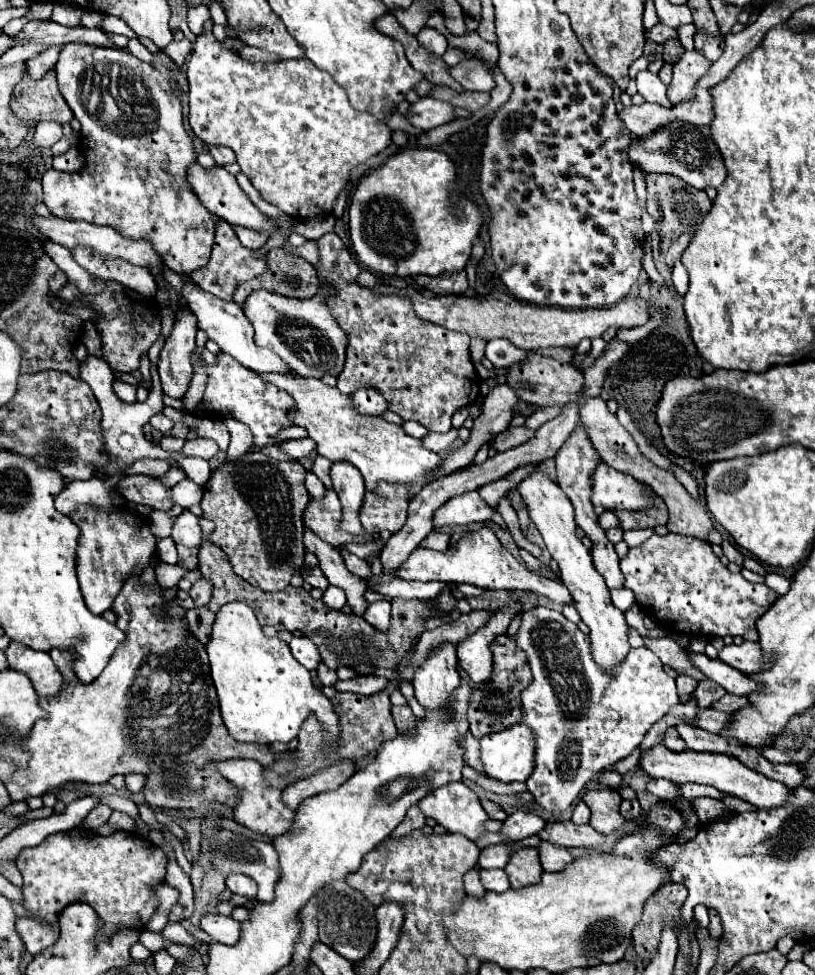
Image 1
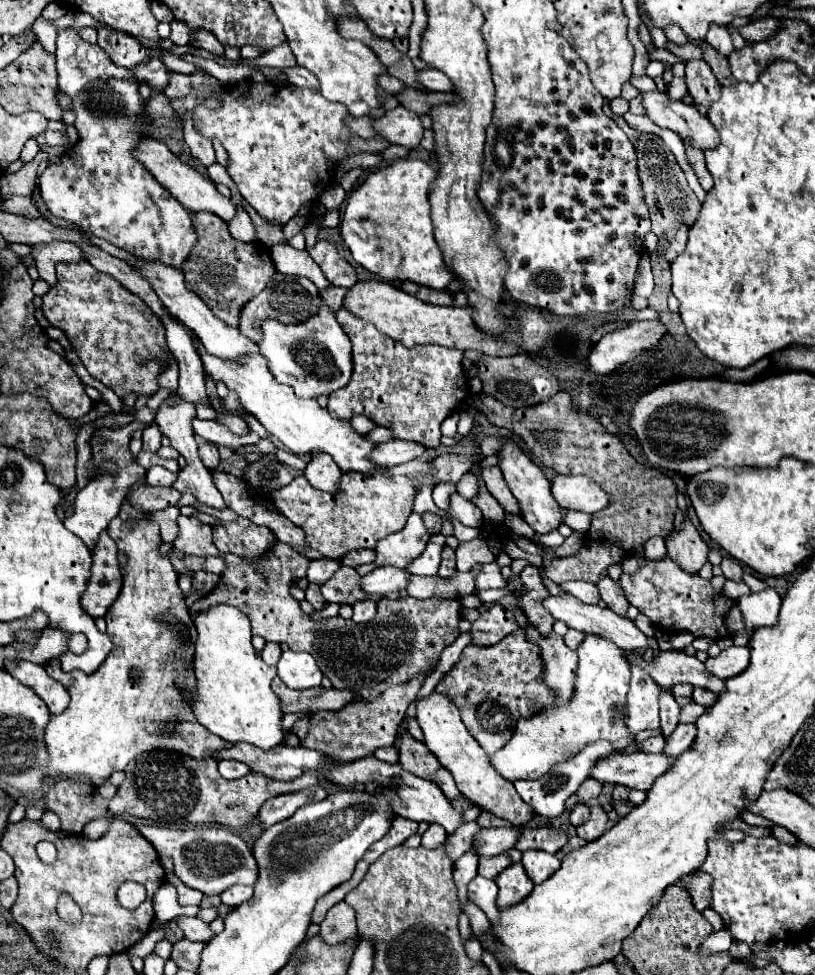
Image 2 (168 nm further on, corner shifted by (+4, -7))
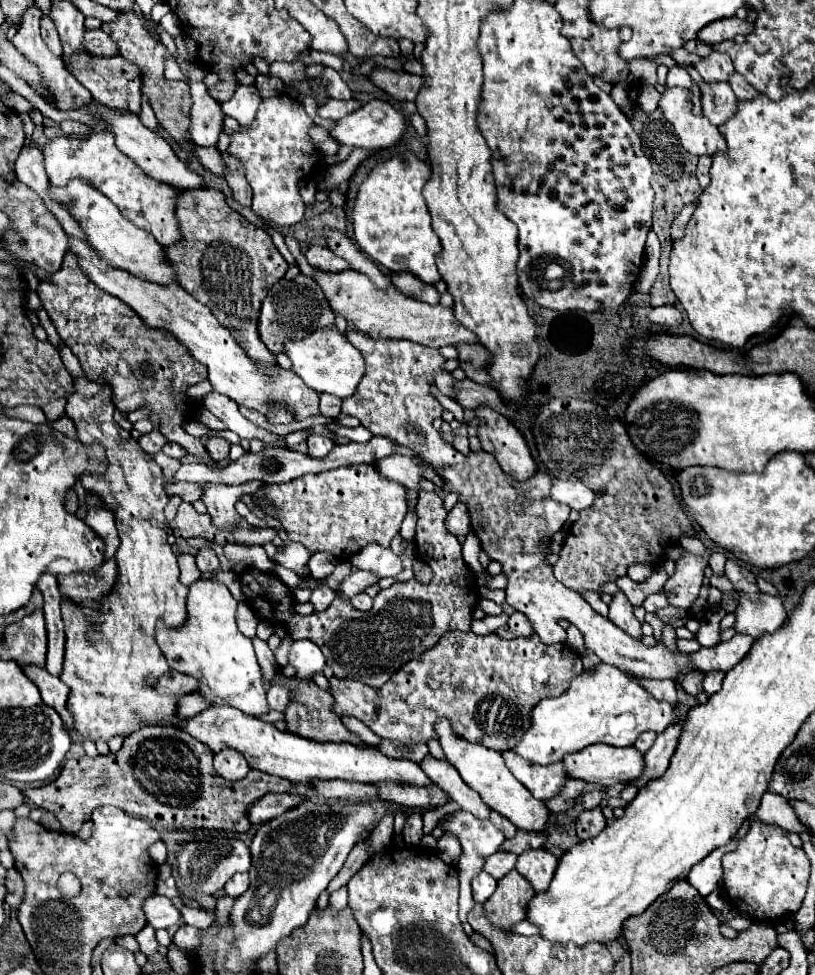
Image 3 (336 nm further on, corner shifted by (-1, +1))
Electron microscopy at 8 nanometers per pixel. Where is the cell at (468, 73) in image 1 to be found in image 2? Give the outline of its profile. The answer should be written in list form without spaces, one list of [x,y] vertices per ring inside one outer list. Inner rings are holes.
[[[422,70],[420,72],[420,82],[428,88],[428,90],[436,90],[436,92],[454,92],[454,86],[452,86],[452,80],[440,72],[440,70]]]

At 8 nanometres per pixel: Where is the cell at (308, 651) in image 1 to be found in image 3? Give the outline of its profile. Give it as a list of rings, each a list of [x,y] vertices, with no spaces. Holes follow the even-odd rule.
[[[295,640],[289,652],[289,664],[297,668],[297,678],[311,680],[313,672],[323,670],[325,666],[325,656],[319,650],[319,646],[311,640]]]

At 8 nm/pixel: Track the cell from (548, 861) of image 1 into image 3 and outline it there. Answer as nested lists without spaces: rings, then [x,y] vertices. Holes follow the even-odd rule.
[[[543,848],[523,852],[515,864],[515,870],[533,886],[535,892],[545,892],[549,888],[555,868],[557,868],[557,858]]]

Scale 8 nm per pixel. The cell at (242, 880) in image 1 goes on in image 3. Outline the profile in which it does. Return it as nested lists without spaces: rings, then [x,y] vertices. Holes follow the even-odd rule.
[[[235,874],[227,884],[225,884],[225,894],[239,898],[245,890],[249,888],[249,874]]]

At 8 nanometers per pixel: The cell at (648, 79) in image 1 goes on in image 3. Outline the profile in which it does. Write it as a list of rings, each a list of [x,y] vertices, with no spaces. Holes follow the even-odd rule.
[[[669,88],[661,100],[659,108],[665,118],[673,124],[681,146],[695,156],[713,156],[717,152],[727,152],[725,138],[705,116],[693,116],[693,104],[687,100],[683,88]]]

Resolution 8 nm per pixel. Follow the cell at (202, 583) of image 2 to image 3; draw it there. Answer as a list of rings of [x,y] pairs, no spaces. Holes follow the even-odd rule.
[[[203,546],[199,552],[197,552],[197,568],[205,574],[205,572],[217,572],[219,570],[219,560],[217,560],[217,554],[211,546]]]

